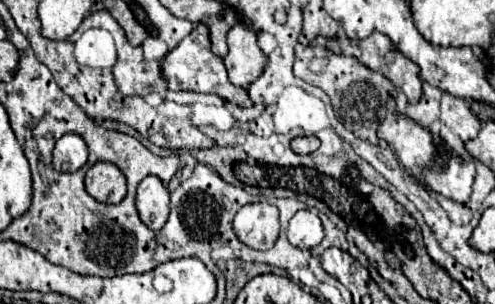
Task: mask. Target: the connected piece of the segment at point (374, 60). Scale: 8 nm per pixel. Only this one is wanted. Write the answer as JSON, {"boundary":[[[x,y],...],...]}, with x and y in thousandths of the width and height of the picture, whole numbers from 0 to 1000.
{"boundary":[[[754,102],[745,122],[737,128],[721,128],[721,135],[677,135],[677,128],[657,128],[657,122],[640,122],[632,128],[624,148],[632,155],[661,155],[673,174],[701,174],[709,188],[721,188],[721,201],[729,201],[741,227],[754,227],[758,240],[770,240],[774,253],[782,253],[806,299],[814,299],[822,313],[826,339],[842,339],[851,319],[851,260],[846,260],[846,220],[826,201],[822,188],[814,188],[806,168],[794,161],[786,122],[778,122],[766,102]]]}

